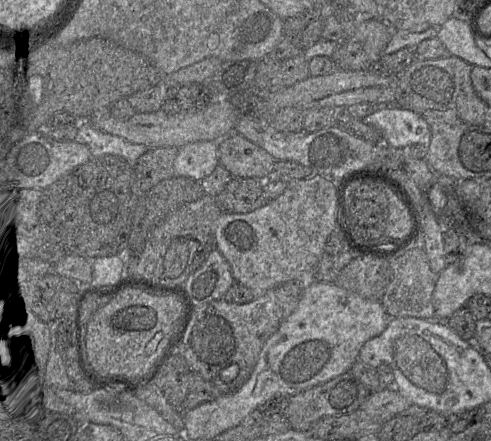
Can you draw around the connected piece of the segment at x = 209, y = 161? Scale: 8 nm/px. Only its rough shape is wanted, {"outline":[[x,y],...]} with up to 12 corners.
{"outline":[[218,142],[178,148],[174,175],[201,182],[220,164]]}

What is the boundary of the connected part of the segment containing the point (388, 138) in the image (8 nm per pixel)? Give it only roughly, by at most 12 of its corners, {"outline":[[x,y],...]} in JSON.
{"outline":[[379,106],[364,123],[393,148],[429,146],[431,130],[419,114]]}

